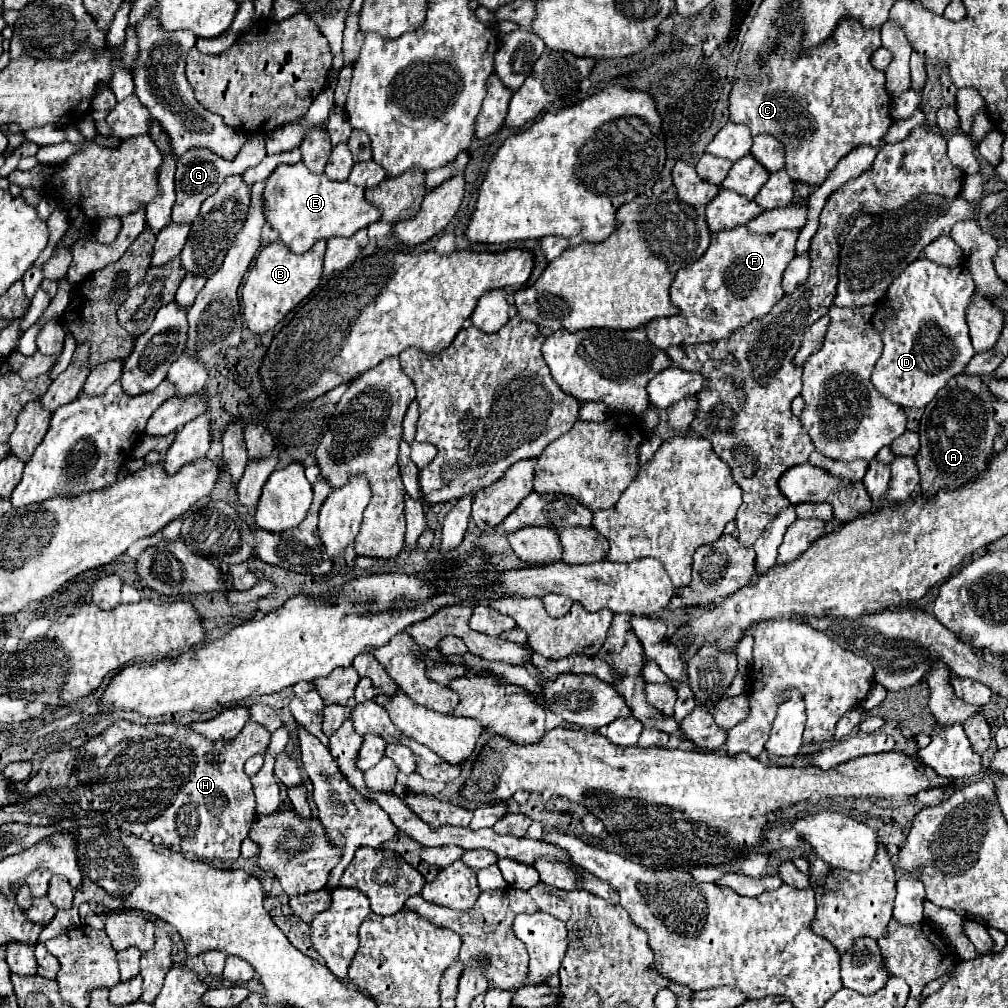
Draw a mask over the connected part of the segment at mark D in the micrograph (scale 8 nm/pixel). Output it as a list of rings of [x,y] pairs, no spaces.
[[[919,256],[887,290],[895,318],[885,320],[883,354],[877,360],[871,384],[901,408],[925,408],[933,396],[975,356],[965,324],[965,308],[975,292],[975,282],[965,266],[939,266]]]

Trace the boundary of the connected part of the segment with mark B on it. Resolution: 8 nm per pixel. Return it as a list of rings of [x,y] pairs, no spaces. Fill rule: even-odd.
[[[325,240],[317,242],[305,254],[293,254],[283,242],[273,242],[265,246],[255,266],[247,274],[247,282],[241,290],[243,300],[243,316],[247,328],[255,334],[265,334],[273,330],[301,300],[305,300],[321,282],[323,274],[323,254],[325,254]]]

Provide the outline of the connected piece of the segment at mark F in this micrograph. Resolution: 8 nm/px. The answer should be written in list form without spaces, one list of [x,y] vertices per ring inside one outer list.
[[[745,226],[723,230],[721,234],[713,234],[713,242],[703,258],[693,262],[677,272],[671,284],[671,302],[681,310],[677,316],[657,318],[645,326],[647,338],[661,350],[675,344],[703,344],[715,342],[721,338],[729,338],[733,330],[765,316],[781,298],[783,298],[783,272],[787,264],[795,258],[795,242],[799,230],[777,230],[775,234],[753,234],[745,230]]]

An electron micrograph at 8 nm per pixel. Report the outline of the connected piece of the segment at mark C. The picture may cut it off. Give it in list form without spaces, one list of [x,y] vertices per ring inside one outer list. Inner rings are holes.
[[[781,16],[777,26],[777,44],[775,44],[775,48],[767,54],[767,58],[761,62],[759,78],[757,78],[755,82],[749,82],[749,80],[741,78],[741,80],[737,80],[737,82],[733,84],[731,98],[729,98],[729,102],[731,102],[729,114],[731,114],[731,120],[733,120],[733,122],[739,122],[739,124],[749,126],[749,128],[751,128],[751,136],[757,136],[757,134],[771,134],[771,136],[775,136],[779,142],[783,142],[783,146],[785,146],[785,150],[787,150],[787,174],[789,174],[793,180],[797,180],[797,182],[805,182],[805,184],[811,184],[811,186],[819,186],[819,184],[825,182],[827,174],[837,166],[837,162],[839,162],[843,156],[847,156],[853,148],[865,146],[865,144],[867,144],[867,146],[875,146],[875,148],[885,146],[883,134],[887,132],[887,128],[889,128],[889,124],[891,124],[891,120],[893,120],[893,118],[891,118],[891,98],[889,98],[889,94],[887,94],[887,90],[885,90],[885,74],[879,72],[879,70],[875,70],[875,68],[871,66],[871,54],[881,46],[881,28],[865,28],[865,26],[861,26],[861,22],[857,22],[855,18],[843,18],[843,20],[837,24],[837,28],[833,30],[833,34],[831,34],[825,42],[821,42],[819,46],[813,46],[813,48],[807,48],[807,50],[805,50],[803,44],[801,44],[801,40],[803,40],[803,38],[801,38],[803,28],[797,18]]]

